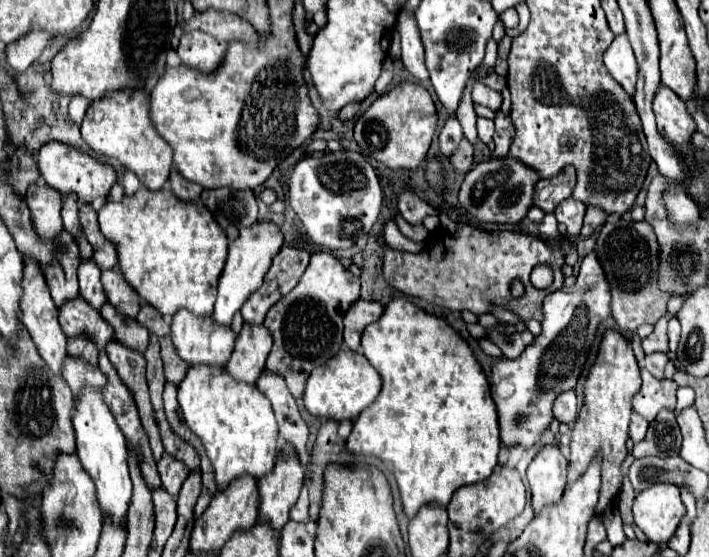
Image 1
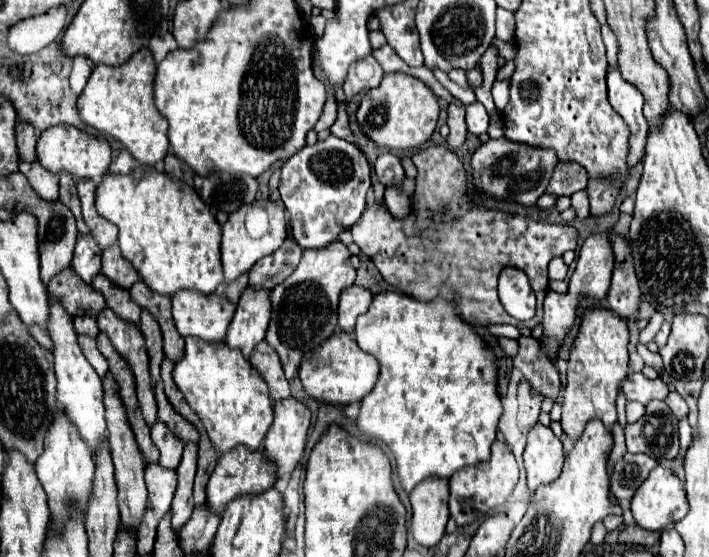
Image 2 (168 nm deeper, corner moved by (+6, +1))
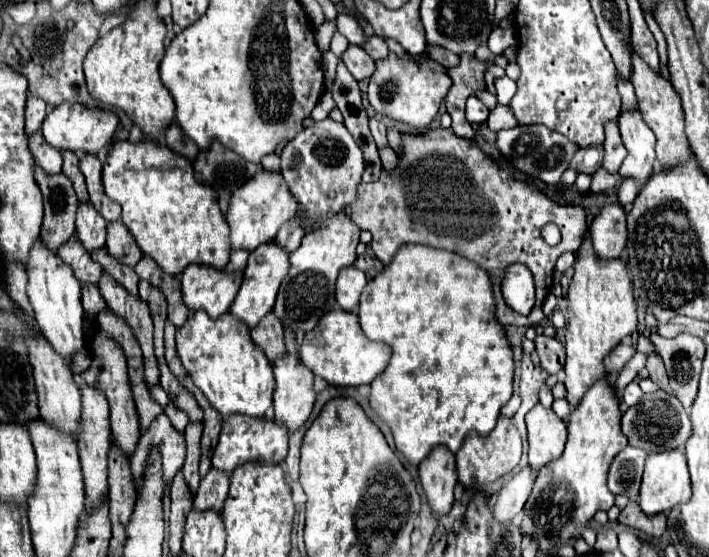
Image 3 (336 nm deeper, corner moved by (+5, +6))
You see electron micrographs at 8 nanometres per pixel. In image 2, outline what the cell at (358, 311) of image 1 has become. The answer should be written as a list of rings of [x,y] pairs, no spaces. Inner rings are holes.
[[[350,285],[340,295],[340,307],[338,307],[338,325],[342,331],[352,333],[356,325],[356,317],[360,313],[366,313],[372,303],[372,293],[366,287]]]

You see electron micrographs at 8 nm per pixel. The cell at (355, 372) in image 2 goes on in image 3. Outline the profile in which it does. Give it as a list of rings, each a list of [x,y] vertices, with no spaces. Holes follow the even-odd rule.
[[[333,310],[321,318],[321,324],[309,332],[301,342],[301,362],[315,374],[327,380],[331,386],[361,386],[375,380],[389,362],[389,346],[373,340],[365,340],[357,314]]]

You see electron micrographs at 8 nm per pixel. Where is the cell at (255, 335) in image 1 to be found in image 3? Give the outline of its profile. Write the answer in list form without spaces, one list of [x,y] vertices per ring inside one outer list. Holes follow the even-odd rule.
[[[269,242],[261,248],[257,248],[257,252],[251,252],[249,254],[249,264],[247,264],[245,274],[243,274],[241,290],[239,290],[239,294],[237,294],[229,312],[239,322],[243,322],[249,330],[255,328],[273,310],[277,290],[279,290],[283,278],[287,276],[287,270],[289,270],[289,256],[287,256],[287,252],[281,252],[281,248],[277,248],[277,244]]]

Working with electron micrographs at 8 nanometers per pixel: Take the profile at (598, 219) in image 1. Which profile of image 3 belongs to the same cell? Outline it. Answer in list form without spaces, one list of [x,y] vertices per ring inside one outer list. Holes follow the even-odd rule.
[[[609,122],[605,126],[605,158],[601,166],[609,174],[617,174],[623,164],[623,158],[625,158],[625,146],[621,144],[617,122]]]

